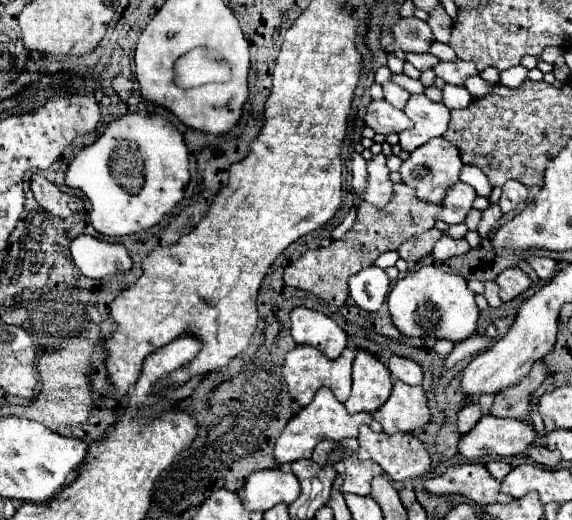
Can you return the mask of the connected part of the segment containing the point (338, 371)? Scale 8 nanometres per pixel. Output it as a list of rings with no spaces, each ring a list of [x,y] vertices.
[[[295,346],[285,356],[285,362],[283,362],[283,378],[287,382],[291,398],[299,406],[307,406],[313,400],[315,392],[325,386],[325,388],[331,388],[331,392],[339,402],[347,402],[351,394],[351,370],[353,370],[355,354],[357,354],[355,348],[345,348],[337,360],[329,360],[323,354],[319,354],[319,350],[313,346]]]

